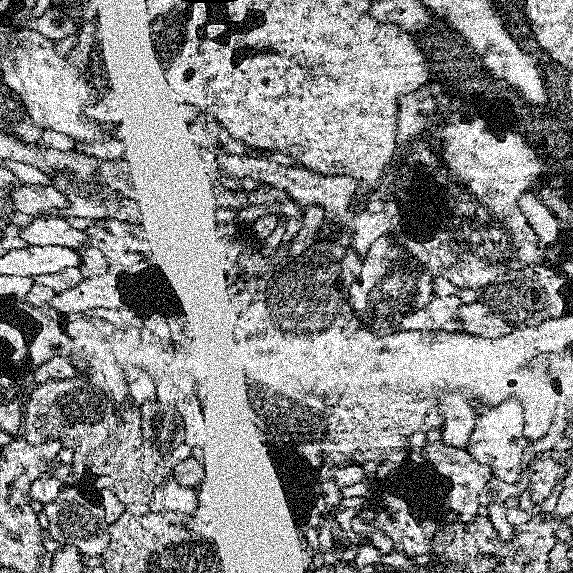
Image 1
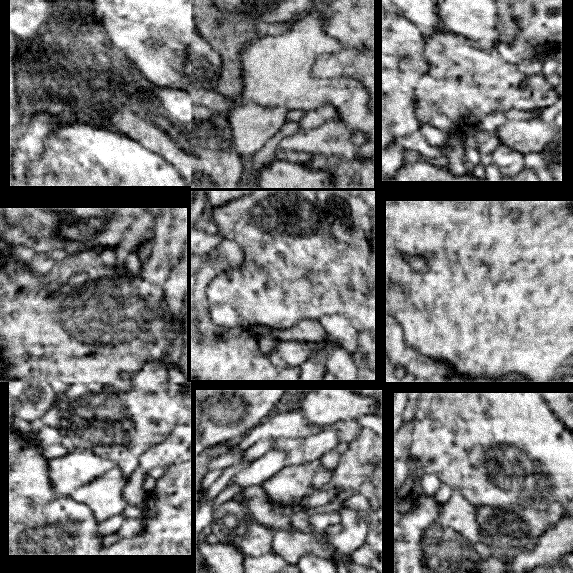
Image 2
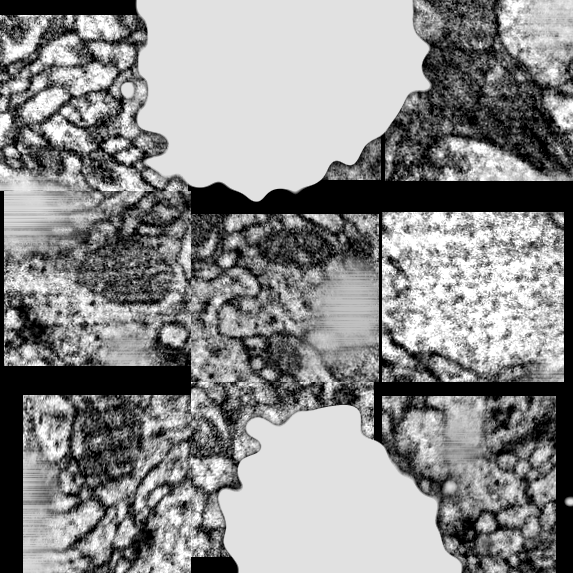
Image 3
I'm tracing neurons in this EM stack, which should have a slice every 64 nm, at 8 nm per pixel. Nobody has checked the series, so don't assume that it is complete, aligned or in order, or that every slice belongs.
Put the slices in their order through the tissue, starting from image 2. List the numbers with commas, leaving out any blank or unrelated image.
2, 3, 1

